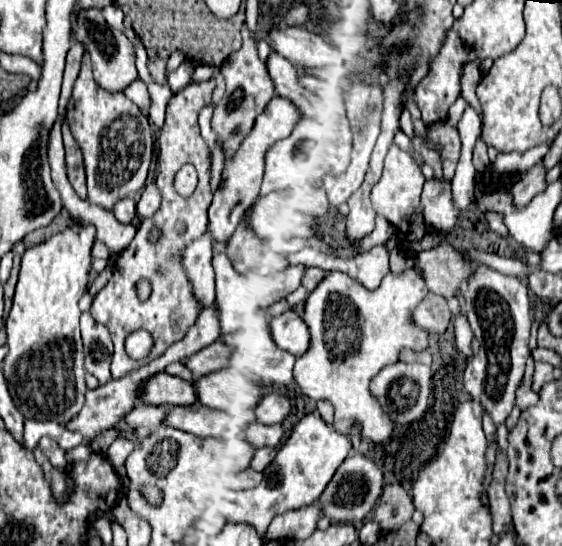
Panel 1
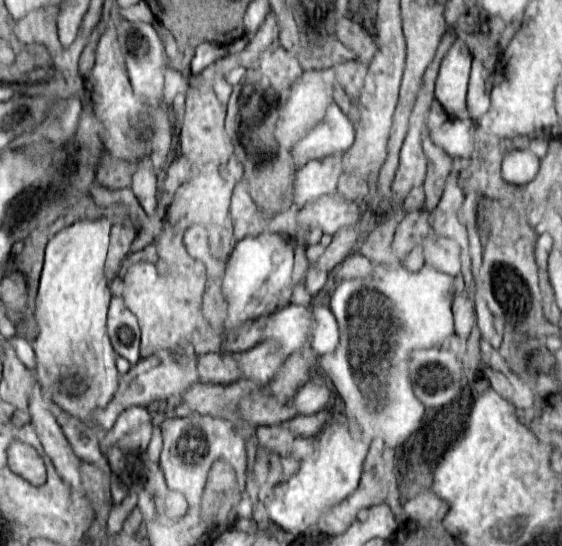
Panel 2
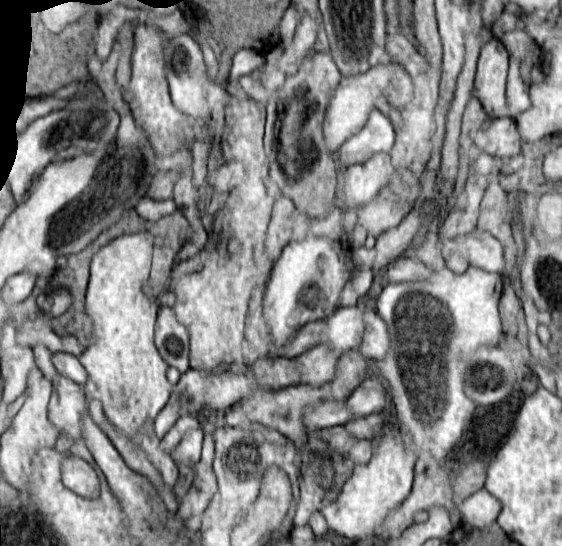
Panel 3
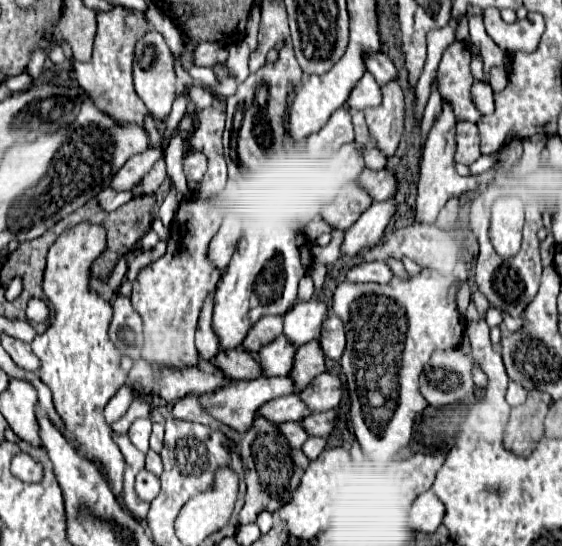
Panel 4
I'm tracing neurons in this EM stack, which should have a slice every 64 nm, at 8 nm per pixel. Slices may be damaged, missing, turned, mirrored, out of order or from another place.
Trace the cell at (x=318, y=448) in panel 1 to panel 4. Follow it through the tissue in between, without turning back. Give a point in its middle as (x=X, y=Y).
(x=329, y=485)

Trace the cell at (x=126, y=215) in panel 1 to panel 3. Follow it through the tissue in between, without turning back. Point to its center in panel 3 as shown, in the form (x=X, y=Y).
(x=73, y=202)

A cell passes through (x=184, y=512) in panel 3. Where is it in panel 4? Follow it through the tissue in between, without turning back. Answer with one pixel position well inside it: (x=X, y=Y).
(x=147, y=486)

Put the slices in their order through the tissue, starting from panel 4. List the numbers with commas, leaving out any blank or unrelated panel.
4, 3, 2, 1

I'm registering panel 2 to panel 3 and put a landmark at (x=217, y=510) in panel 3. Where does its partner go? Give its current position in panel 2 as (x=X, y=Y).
(x=163, y=501)

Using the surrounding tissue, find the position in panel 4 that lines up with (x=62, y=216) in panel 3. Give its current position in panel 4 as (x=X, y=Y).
(x=19, y=201)

